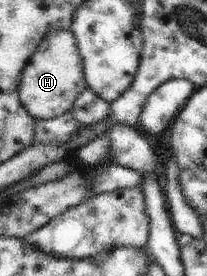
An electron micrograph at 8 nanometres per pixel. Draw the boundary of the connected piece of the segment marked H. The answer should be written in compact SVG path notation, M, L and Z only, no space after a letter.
M64 28L48 32L34 50L34 56L30 56L20 76L18 96L23 109L35 120L58 118L71 110L80 92L87 88L83 67L84 62L80 57L74 34Z

